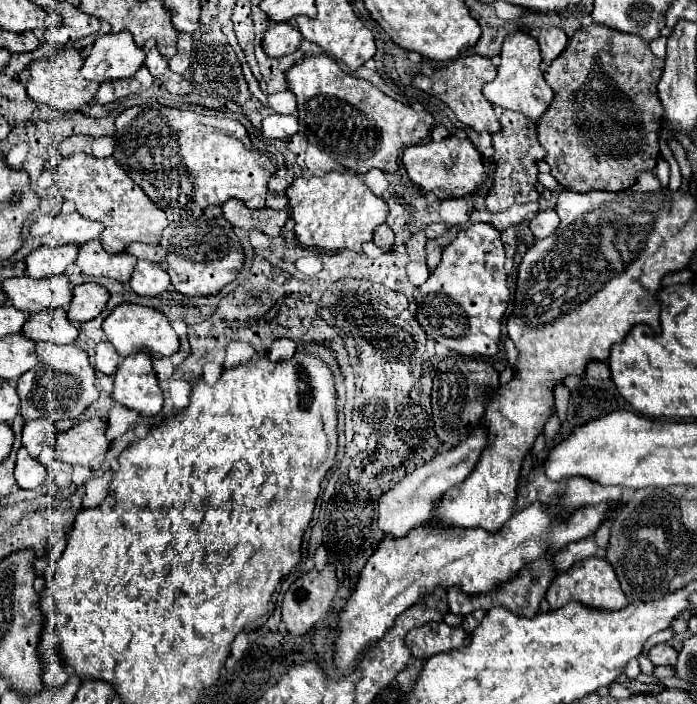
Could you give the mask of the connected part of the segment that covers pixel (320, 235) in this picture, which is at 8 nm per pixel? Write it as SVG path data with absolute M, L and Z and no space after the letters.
M328 172L324 176L312 176L312 178L300 176L286 190L286 196L292 208L292 218L296 220L294 228L296 238L306 248L316 248L316 250L344 248L362 252L362 244L372 240L380 250L390 252L394 244L394 232L384 224L388 216L386 202L380 196L372 194L370 188L356 174Z

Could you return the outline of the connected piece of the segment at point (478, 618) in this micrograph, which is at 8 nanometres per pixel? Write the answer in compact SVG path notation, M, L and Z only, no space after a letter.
M476 610L474 614L468 614L468 616L464 618L464 622L462 622L462 628L464 628L468 634L472 634L474 628L482 622L484 616L486 616L486 610Z

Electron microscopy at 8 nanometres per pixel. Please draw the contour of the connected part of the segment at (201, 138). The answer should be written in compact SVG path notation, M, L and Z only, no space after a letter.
M158 102L148 106L132 106L124 110L116 118L116 162L128 172L128 176L146 192L146 196L160 210L190 210L194 206L206 208L210 204L222 206L230 198L242 200L250 210L264 208L266 200L266 184L270 176L276 172L276 164L256 150L252 150L252 142L248 138L246 128L230 118L214 118L202 116L190 110L166 108Z

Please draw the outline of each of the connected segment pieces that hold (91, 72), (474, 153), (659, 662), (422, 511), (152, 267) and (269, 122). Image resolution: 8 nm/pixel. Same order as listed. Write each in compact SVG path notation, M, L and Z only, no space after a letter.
M128 32L104 34L96 38L80 72L86 80L94 80L98 84L130 78L144 64L144 58L144 50L134 44Z
M450 136L442 142L408 146L402 154L402 164L414 184L418 184L426 192L432 192L440 200L470 196L476 192L484 178L484 164L480 152L472 146L470 140L458 140L456 136Z
M658 644L658 646L652 646L650 652L648 652L648 658L656 664L656 666L674 666L676 658L678 658L678 652L668 644Z
M474 428L474 432L470 434L470 438L466 438L464 442L460 442L456 448L434 456L432 460L428 460L426 464L418 466L414 472L406 474L394 488L390 488L388 492L384 492L378 500L378 528L392 538L402 538L406 536L412 528L424 524L428 520L428 516L434 510L434 502L442 496L442 492L446 492L450 486L460 484L474 468L474 462L478 462L480 452L486 446L486 434L482 428Z
M138 260L136 268L132 272L130 286L136 294L152 298L152 296L158 296L158 294L168 290L170 276L160 268L160 264Z
M270 114L262 120L262 138L266 140L286 140L298 132L298 120L294 116Z

